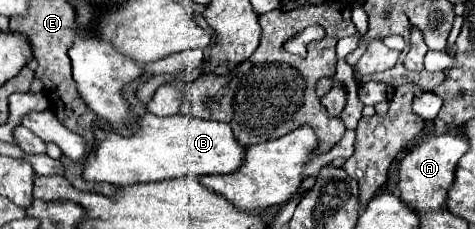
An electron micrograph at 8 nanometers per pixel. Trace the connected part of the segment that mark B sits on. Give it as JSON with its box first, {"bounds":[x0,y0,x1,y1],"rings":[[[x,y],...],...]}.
{"bounds":[83,113,245,185],"rings":[[[145,113],[139,119],[139,131],[135,135],[119,135],[115,131],[101,131],[101,129],[95,135],[101,141],[97,141],[97,147],[89,153],[89,159],[85,163],[83,177],[87,181],[135,185],[135,183],[165,181],[165,179],[177,179],[177,177],[205,177],[205,175],[217,175],[217,173],[233,173],[233,169],[239,169],[241,161],[245,159],[245,147],[241,147],[241,143],[233,137],[233,131],[227,123],[195,119],[187,115],[157,117],[153,113]]]}

